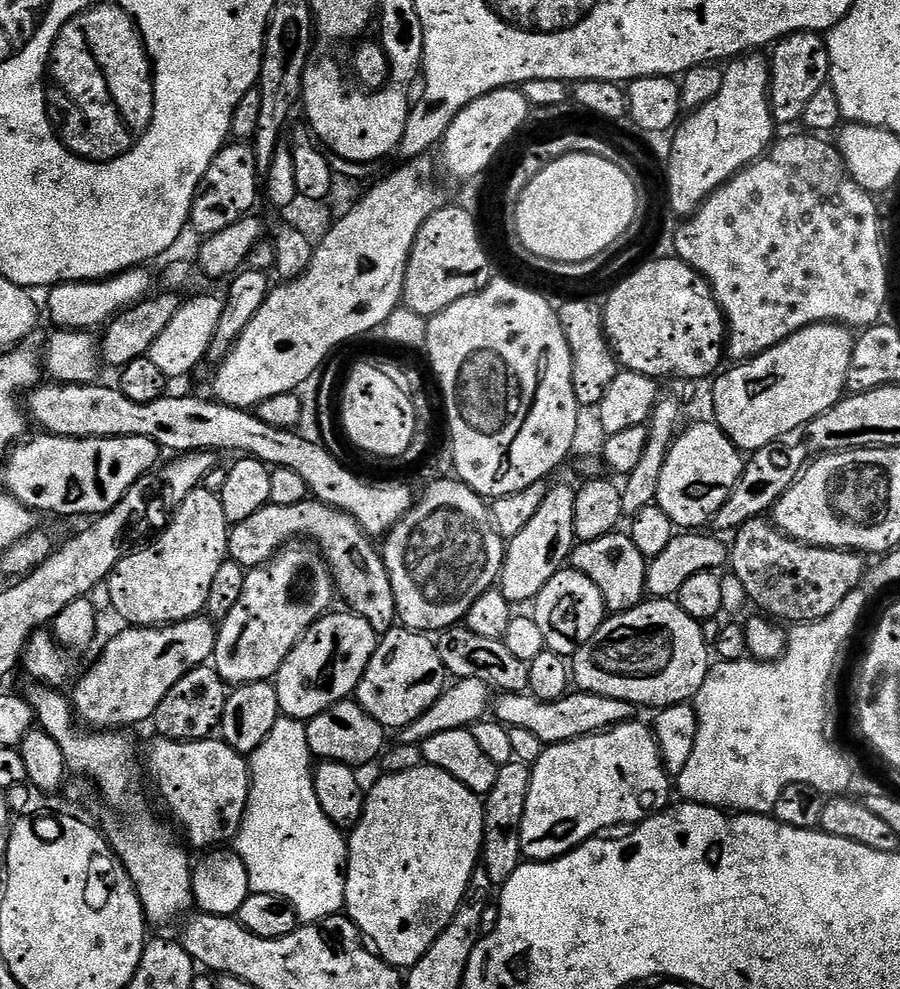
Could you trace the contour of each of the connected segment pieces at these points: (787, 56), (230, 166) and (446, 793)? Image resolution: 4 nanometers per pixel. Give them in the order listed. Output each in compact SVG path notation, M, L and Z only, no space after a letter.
M795 32L779 41L771 52L772 86L768 90L768 101L772 107L772 119L780 126L792 124L795 120L796 123L803 121L810 98L829 83L828 41L818 32Z
M229 142L220 149L219 154L210 162L206 174L200 180L196 191L196 197L192 203L192 215L190 217L191 231L196 231L200 238L207 238L234 226L243 216L249 215L256 204L256 191L262 188L262 170L254 158L254 150L248 142Z
M421 766L414 770L405 772L390 772L381 775L381 780L373 788L369 787L364 801L364 813L362 818L351 829L348 841L348 877L346 878L346 894L344 895L344 906L348 919L353 920L356 927L360 929L360 935L374 949L376 955L382 957L387 964L397 970L413 968L420 959L430 950L430 946L450 926L458 906L468 895L468 884L472 881L474 870L482 860L482 849L484 846L484 805L481 797L476 796L458 778L446 774L446 770L438 770L431 766Z

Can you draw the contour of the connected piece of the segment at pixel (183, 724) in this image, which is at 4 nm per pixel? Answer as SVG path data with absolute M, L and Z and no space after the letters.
M211 663L190 670L190 674L178 678L178 682L174 682L170 689L170 694L162 698L154 717L155 735L165 740L182 742L209 739L220 727L229 691L229 685L225 684Z

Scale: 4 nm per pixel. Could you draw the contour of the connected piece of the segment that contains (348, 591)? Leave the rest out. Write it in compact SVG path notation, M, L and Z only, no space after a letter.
M309 498L294 506L278 506L269 502L266 506L262 506L262 510L258 510L258 514L250 514L250 518L231 525L228 533L228 555L231 560L238 562L246 570L251 570L259 564L268 563L293 538L307 538L313 545L320 544L316 546L328 567L332 569L332 579L336 585L337 593L341 597L344 595L344 600L348 603L345 605L354 610L356 615L366 618L366 622L370 622L370 626L377 634L387 632L397 623L396 599L392 593L384 557L378 551L377 545L376 548L372 545L375 543L360 529L360 525L357 524L353 516L347 516L339 508L324 504L321 500Z

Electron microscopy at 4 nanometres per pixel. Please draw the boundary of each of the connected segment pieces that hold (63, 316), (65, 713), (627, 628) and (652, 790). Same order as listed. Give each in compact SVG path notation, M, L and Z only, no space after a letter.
M137 266L116 276L109 276L107 280L76 280L72 284L55 285L47 293L47 319L49 316L56 323L57 329L70 332L103 329L113 316L123 312L125 308L131 308L133 304L139 304L153 291L152 276L148 270L147 267Z
M39 682L28 684L22 694L32 706L35 723L43 732L50 734L58 746L62 746L62 758L66 758L69 773L81 772L89 776L96 783L101 798L120 815L120 820L112 824L110 843L136 887L147 923L172 924L176 919L179 921L187 917L194 908L194 860L188 857L189 849L182 843L181 837L175 831L172 833L154 813L148 812L148 804L140 793L142 764L136 761L135 742L120 730L96 730L91 734L81 730L72 711L71 699L65 693L63 696L59 689Z
M648 598L644 603L634 606L625 612L618 612L609 615L604 623L600 625L600 629L594 634L594 638L590 638L590 642L583 644L576 652L576 655L570 660L570 676L574 681L575 687L581 692L593 692L595 696L605 696L606 698L618 698L625 700L637 706L649 704L652 710L669 708L672 704L689 703L698 694L698 690L702 686L702 682L706 682L708 670L710 667L710 659L708 660L708 652L710 656L710 646L704 637L704 630L701 621L696 620L690 614L686 614L686 610L680 608L679 603L672 598Z
M629 722L627 724L617 724L616 727L608 729L607 732L597 732L591 736L583 736L570 742L561 744L549 744L544 752L538 758L536 764L531 765L532 777L530 778L530 794L526 794L526 814L522 814L522 850L524 856L529 861L539 862L542 860L557 860L560 856L565 856L573 848L584 844L587 840L599 837L607 828L616 828L619 824L628 824L627 826L636 826L648 819L649 816L665 811L669 807L668 799L674 796L674 784L670 779L668 772L664 769L664 759L660 757L660 747L656 741L655 731L644 724Z

